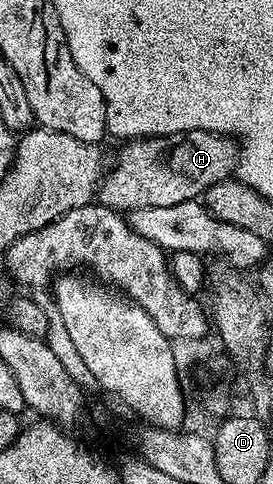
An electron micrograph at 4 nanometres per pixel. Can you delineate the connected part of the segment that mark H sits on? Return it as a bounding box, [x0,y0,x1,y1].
[98,131,238,211]

